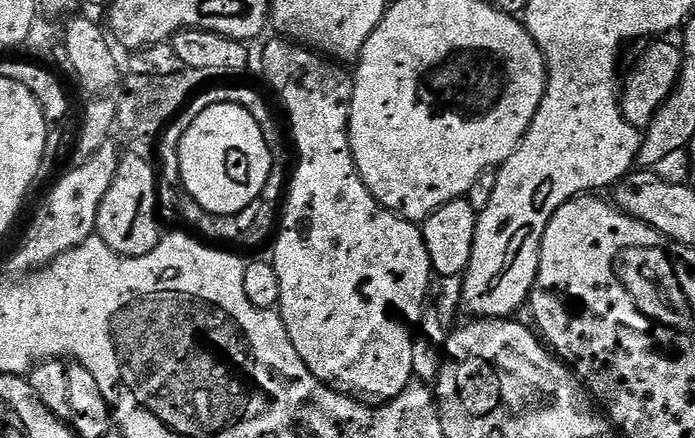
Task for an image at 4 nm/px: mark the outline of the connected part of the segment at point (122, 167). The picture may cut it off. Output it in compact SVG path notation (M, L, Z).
M121 155L114 182L110 182L110 190L106 190L102 206L98 206L95 235L119 256L145 256L162 239L156 212L158 213L158 191L156 192L155 170L140 156Z

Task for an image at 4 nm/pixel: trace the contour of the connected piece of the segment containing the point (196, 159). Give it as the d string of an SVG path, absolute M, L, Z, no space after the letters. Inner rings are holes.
M215 104L209 108L199 109L192 116L190 126L180 143L178 171L182 174L184 189L198 206L202 206L213 216L239 216L259 200L262 190L273 179L274 161L266 138L254 122L250 110L237 104Z

